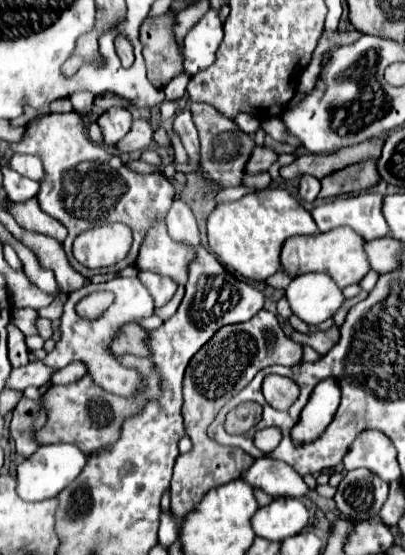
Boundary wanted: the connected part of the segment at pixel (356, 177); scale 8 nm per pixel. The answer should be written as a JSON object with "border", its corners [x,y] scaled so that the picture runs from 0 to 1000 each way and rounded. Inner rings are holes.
{"border":[[[906,286],[877,297],[857,297],[842,308],[827,308],[793,323],[793,348],[788,355],[832,355],[852,348],[886,348],[936,330],[931,286]]]}

